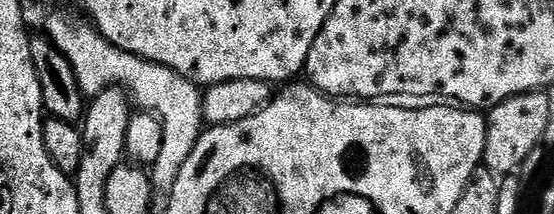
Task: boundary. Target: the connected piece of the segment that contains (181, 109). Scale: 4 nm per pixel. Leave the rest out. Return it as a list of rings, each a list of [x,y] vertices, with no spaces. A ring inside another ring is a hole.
[[[53,16],[46,22],[45,28],[51,32],[50,39],[66,52],[86,97],[95,97],[104,88],[120,86],[129,93],[138,109],[151,112],[161,119],[163,150],[159,153],[159,162],[151,166],[151,175],[156,195],[168,198],[173,193],[175,178],[179,178],[179,170],[183,170],[183,162],[191,158],[191,150],[195,150],[203,131],[202,89],[167,66],[116,48],[111,41],[104,40],[96,28],[87,24],[76,24],[65,16]]]

